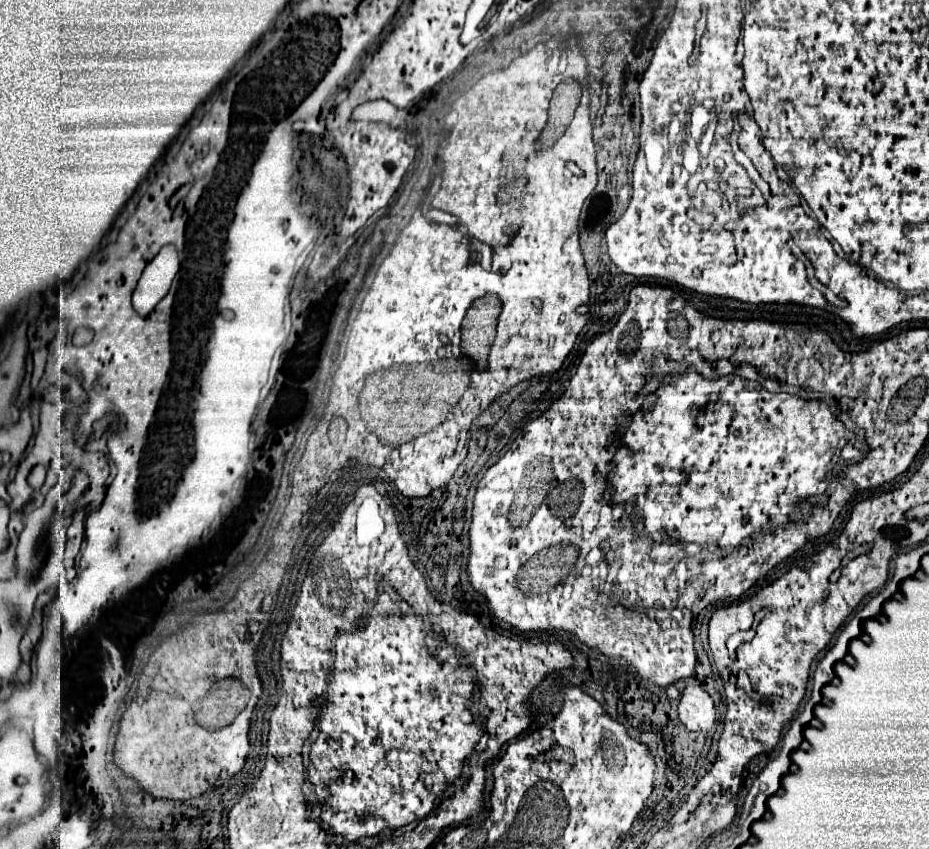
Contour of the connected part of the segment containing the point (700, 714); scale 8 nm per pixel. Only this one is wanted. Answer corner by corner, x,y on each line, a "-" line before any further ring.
687,685
679,701
679,719
689,731
707,733
715,723
713,699
701,687

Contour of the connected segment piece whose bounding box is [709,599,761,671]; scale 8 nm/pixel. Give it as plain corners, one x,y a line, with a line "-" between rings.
759,599
737,602
718,608
709,619
709,647
713,651
715,661
719,663
719,671
729,667
729,655
725,651
725,643
731,633
741,629
749,629
753,625
755,613
761,609

